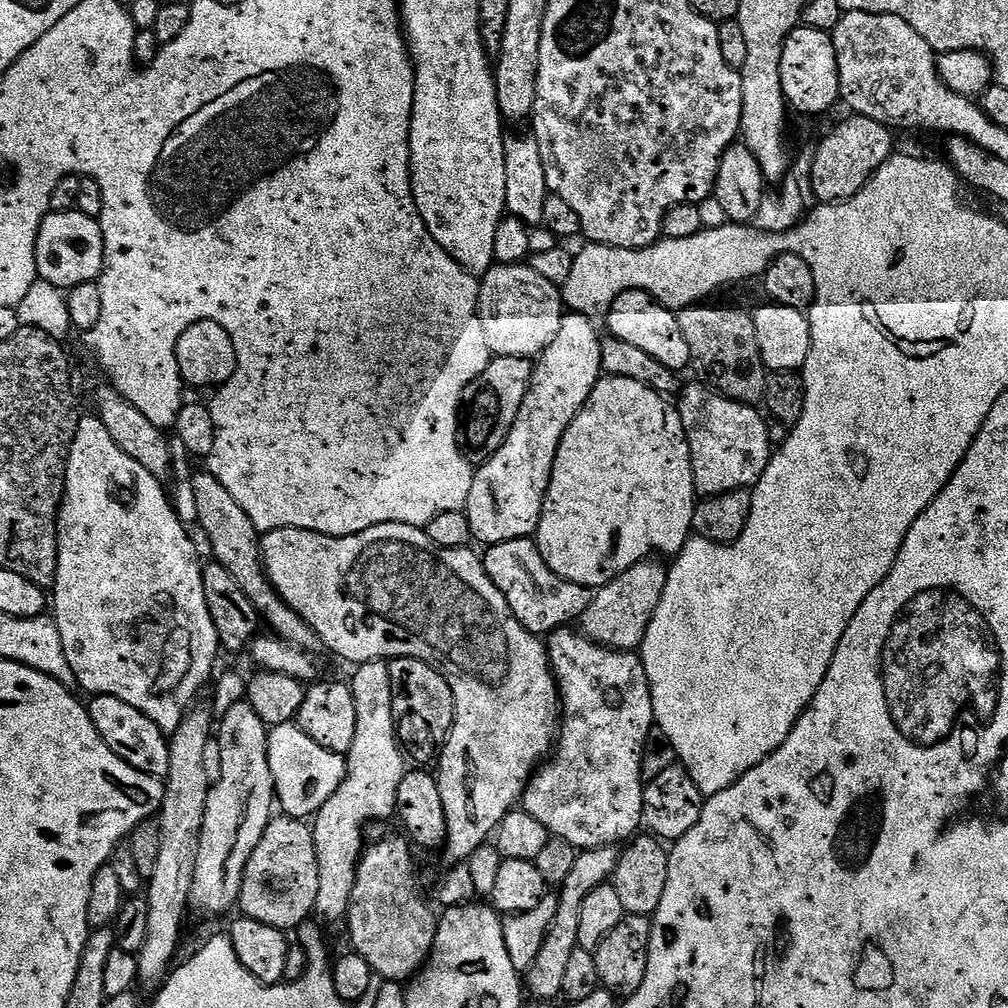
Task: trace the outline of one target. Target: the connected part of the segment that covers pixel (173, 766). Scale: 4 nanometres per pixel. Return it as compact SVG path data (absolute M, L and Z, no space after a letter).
M196 706L189 711L184 718L180 729L170 738L170 770L166 777L164 789L164 805L160 807L158 819L162 830L162 854L158 854L158 863L154 865L154 874L146 884L146 899L150 906L149 929L146 930L146 942L138 953L139 983L163 985L173 971L172 959L180 948L180 935L184 932L184 915L190 909L192 898L192 883L194 882L194 866L198 862L198 842L202 838L202 822L206 814L206 802L208 801L208 789L210 781L206 778L206 766L204 756L206 754L206 742L214 738L214 716L206 709Z

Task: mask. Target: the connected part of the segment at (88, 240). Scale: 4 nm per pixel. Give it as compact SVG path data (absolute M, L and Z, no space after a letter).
M78 210L50 211L38 230L36 264L36 275L41 280L64 283L64 286L99 281L104 270L104 235L99 219Z

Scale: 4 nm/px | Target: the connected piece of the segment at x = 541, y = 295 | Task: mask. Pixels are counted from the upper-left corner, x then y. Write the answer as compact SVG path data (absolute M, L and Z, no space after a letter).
M493 263L480 280L480 317L493 356L539 357L554 342L566 314L561 289L542 278L531 263Z

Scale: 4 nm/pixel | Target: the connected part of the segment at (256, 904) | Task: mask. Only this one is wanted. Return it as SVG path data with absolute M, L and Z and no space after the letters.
M277 815L266 826L262 842L254 846L254 854L250 854L250 862L246 864L239 911L251 920L266 922L281 930L296 930L309 919L308 915L315 913L317 902L318 854L312 829L303 819Z

